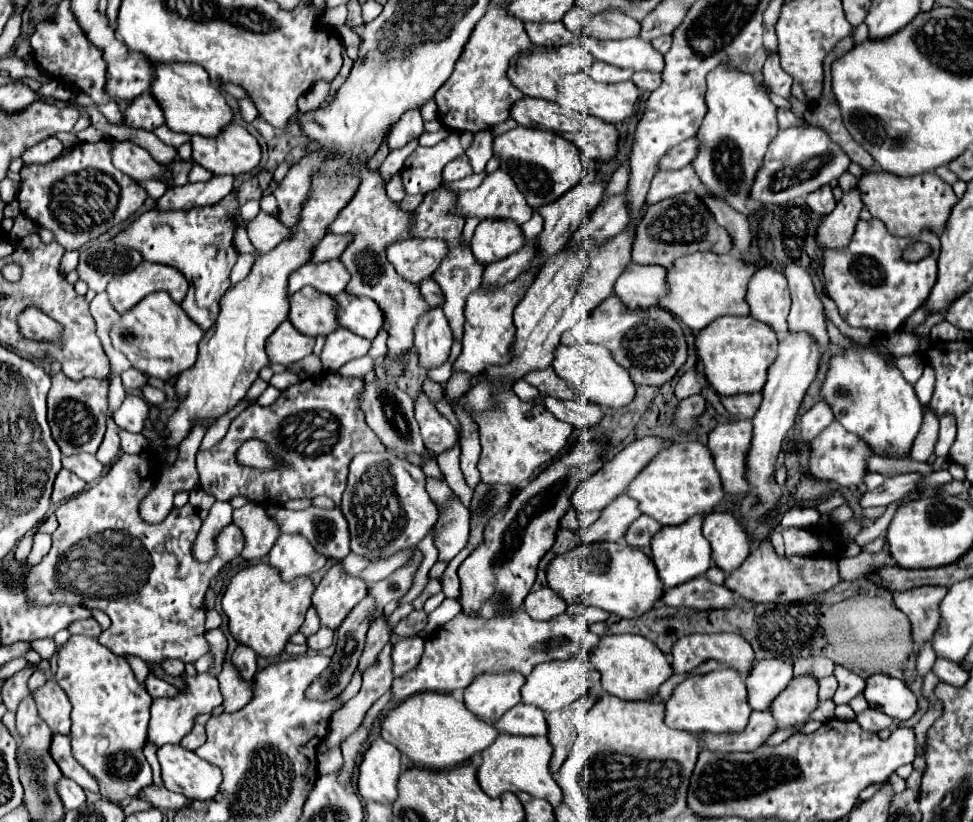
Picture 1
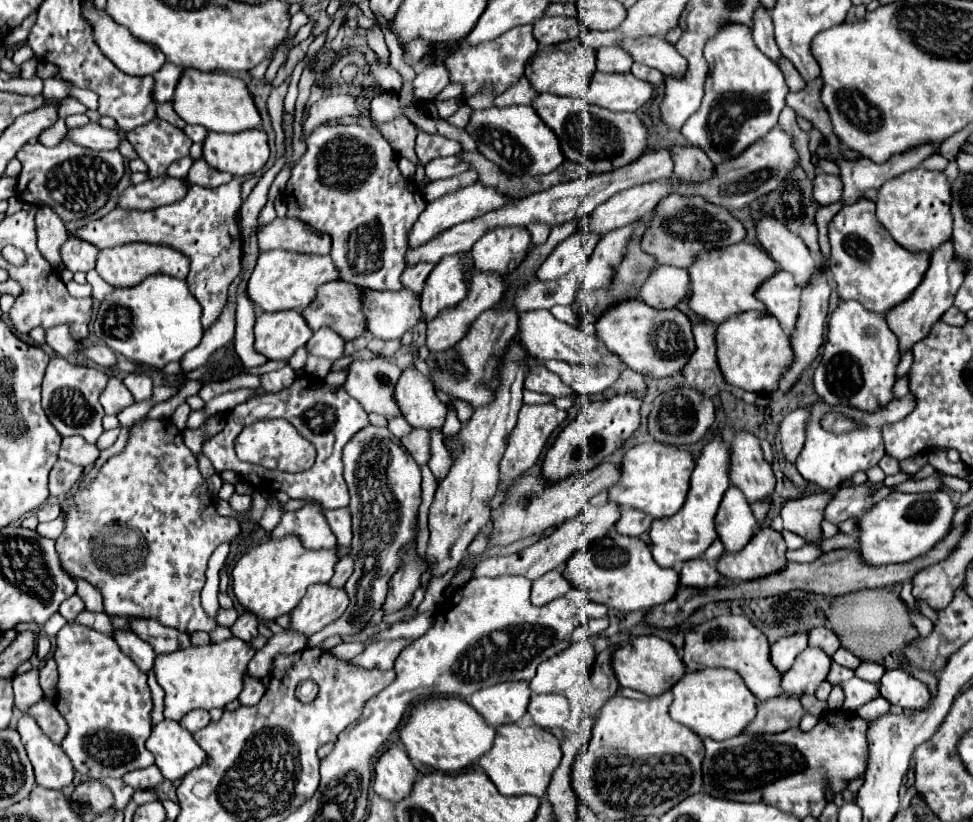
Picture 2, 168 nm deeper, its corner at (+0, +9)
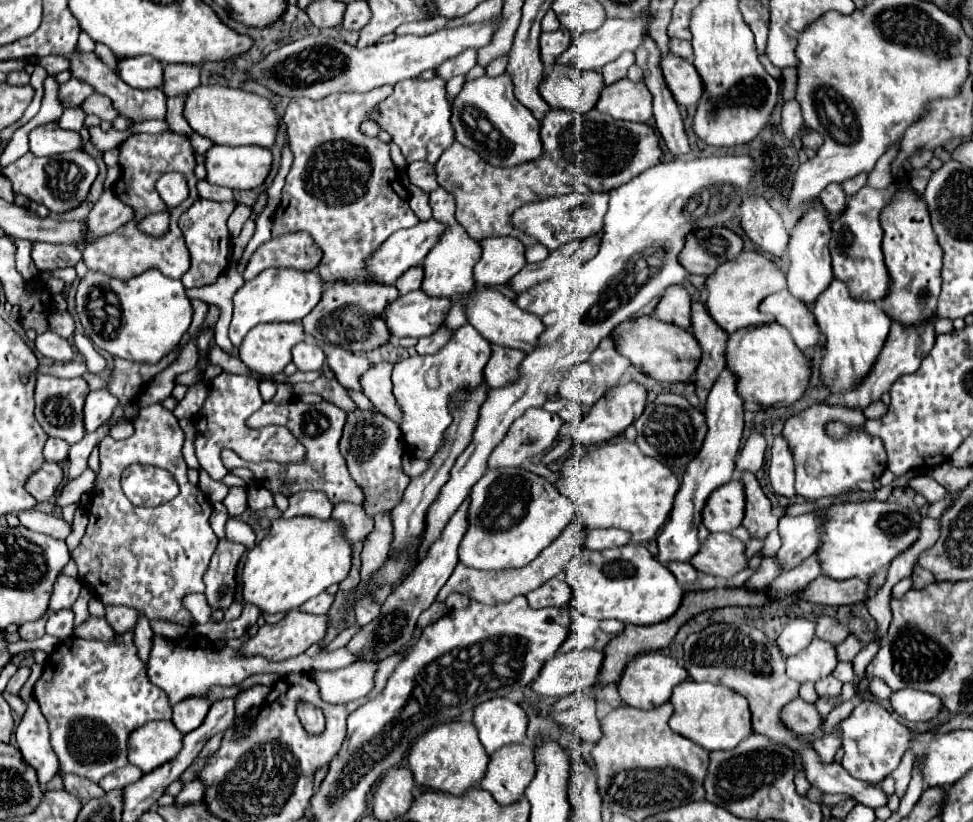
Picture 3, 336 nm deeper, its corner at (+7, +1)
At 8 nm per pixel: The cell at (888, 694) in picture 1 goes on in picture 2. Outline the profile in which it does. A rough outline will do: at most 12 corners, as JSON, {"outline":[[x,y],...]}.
{"outline":[[886,670],[880,694],[890,704],[920,710],[926,684],[904,670]]}

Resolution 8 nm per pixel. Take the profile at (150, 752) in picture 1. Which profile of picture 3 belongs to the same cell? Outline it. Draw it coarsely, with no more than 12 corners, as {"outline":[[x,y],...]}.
{"outline":[[140,613],[134,630],[138,656],[146,667],[153,634],[150,621]]}

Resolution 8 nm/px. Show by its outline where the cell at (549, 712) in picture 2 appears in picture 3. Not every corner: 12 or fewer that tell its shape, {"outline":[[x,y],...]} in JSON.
{"outline":[[595,696],[561,698],[553,722],[595,744],[601,738]]}

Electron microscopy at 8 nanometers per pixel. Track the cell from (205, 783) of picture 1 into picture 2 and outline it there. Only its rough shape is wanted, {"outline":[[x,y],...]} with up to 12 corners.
{"outline":[[162,720],[146,740],[168,780],[182,780],[208,754],[178,722]]}

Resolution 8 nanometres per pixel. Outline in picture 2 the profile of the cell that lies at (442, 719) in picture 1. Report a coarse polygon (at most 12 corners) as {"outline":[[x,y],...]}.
{"outline":[[466,700],[414,704],[398,734],[412,760],[460,772],[496,732]]}

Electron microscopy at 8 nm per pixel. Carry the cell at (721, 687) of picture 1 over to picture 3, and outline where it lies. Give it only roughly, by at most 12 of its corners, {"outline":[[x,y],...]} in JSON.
{"outline":[[681,682],[669,726],[705,750],[733,750],[751,730],[747,700]]}

